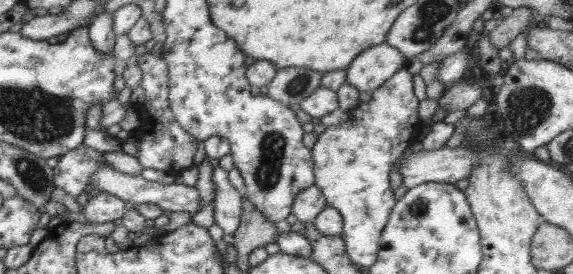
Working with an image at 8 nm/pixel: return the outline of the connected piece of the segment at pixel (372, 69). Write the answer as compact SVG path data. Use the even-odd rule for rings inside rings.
M384 42L365 49L346 69L345 81L360 93L373 92L406 64L407 60L399 49Z

